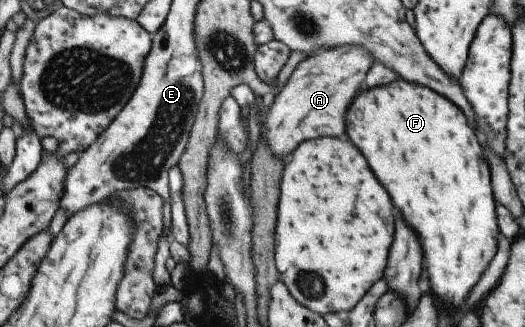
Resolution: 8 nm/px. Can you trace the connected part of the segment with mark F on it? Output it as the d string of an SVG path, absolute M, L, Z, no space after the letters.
M394 81L382 87L360 88L350 101L348 113L344 113L344 121L346 135L364 155L370 171L388 193L404 223L416 233L430 293L448 311L460 307L498 247L490 168L468 119L456 105L432 89L407 81Z

